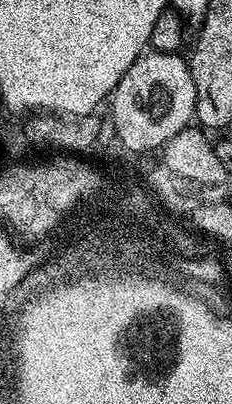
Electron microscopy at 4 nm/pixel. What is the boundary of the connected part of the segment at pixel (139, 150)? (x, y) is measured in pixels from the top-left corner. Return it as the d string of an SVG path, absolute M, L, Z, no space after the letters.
M145 52L122 75L110 98L110 115L117 128L118 139L126 143L130 153L151 155L174 139L178 131L189 128L196 116L194 79L187 60L179 52Z

